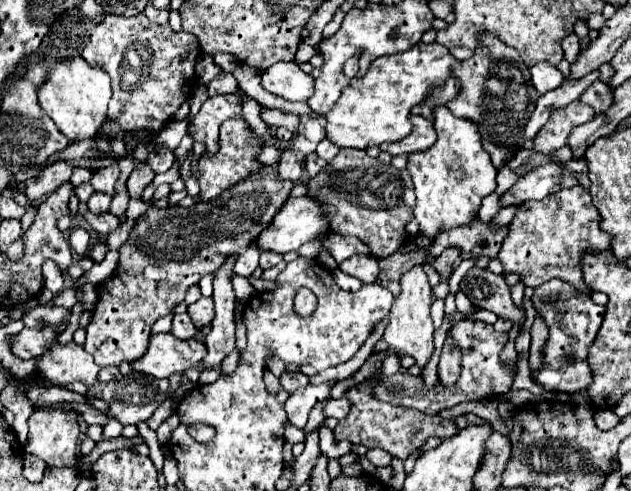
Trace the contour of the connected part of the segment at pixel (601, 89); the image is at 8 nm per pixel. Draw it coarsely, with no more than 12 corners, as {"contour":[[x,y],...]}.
{"contour":[[596,79],[582,95],[596,113],[612,103],[612,91]]}

